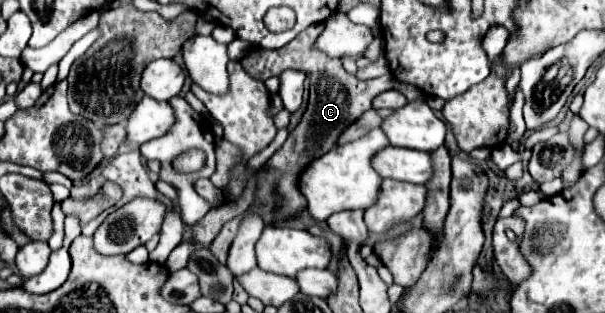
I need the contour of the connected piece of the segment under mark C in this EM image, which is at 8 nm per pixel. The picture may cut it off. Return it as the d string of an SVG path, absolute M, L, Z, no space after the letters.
M313 24L307 30L303 30L295 40L285 44L279 50L261 50L257 46L251 46L249 52L241 58L241 66L245 72L253 78L267 80L271 76L279 76L279 70L287 70L289 62L293 70L301 70L309 78L309 94L311 102L301 118L301 122L295 126L295 130L287 136L287 142L273 154L273 158L267 162L267 170L261 170L259 174L259 190L257 190L257 200L249 208L249 212L257 212L263 216L265 224L279 222L289 216L297 216L305 208L305 198L299 192L297 180L303 168L327 154L335 144L339 134L353 124L363 112L371 108L371 100L393 88L393 76L381 76L375 80L359 80L355 74L349 74L343 66L341 60L329 58L327 54L321 54L321 50L313 50L313 40L319 38L321 30L325 30L325 24Z

